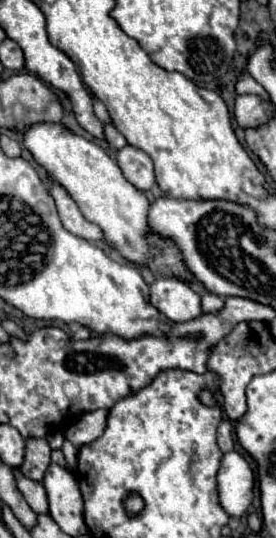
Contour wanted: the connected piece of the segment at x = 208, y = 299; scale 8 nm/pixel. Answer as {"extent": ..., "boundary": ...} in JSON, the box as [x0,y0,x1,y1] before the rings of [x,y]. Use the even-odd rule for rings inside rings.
{"extent":[201,292,225,314],"boundary":[[[209,292],[201,296],[201,304],[203,304],[203,314],[215,314],[225,306],[223,298],[219,298],[217,294],[209,294]]]}

